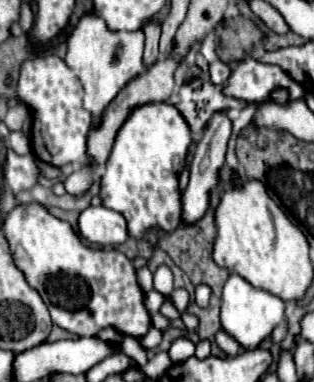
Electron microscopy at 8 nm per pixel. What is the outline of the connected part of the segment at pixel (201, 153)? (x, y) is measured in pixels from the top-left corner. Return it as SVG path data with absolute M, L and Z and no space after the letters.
M215 112L213 118L209 120L199 144L195 146L195 158L191 162L189 186L183 190L183 220L185 222L193 224L195 220L199 220L209 206L209 192L219 184L221 170L225 166L225 152L227 152L227 142L231 136L231 126L233 126L233 122L227 118L225 112Z

